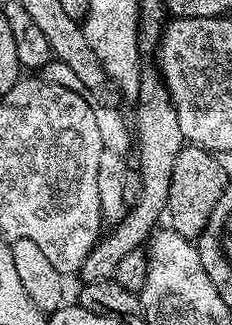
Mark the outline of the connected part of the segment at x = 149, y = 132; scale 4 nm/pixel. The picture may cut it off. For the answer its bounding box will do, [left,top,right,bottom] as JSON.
[78,69,186,283]

